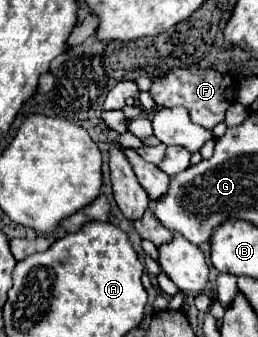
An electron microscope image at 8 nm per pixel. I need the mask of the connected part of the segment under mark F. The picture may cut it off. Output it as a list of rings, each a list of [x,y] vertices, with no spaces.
[[[198,64],[190,68],[172,68],[164,76],[152,82],[150,96],[156,102],[156,106],[172,108],[172,106],[184,106],[192,118],[192,122],[212,130],[216,124],[224,122],[224,114],[228,106],[234,102],[234,78],[230,74],[220,74],[212,68],[200,68]]]

